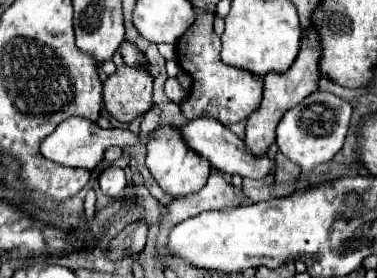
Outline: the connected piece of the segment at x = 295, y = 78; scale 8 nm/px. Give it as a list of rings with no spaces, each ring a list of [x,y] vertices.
[[[309,27],[305,37],[301,39],[299,55],[297,55],[295,63],[289,67],[289,71],[285,71],[285,73],[273,73],[273,71],[267,73],[265,89],[263,89],[263,103],[247,119],[247,131],[245,131],[247,133],[245,143],[247,143],[249,151],[255,153],[255,157],[263,157],[267,153],[269,145],[275,141],[275,127],[281,121],[281,117],[285,115],[285,111],[289,111],[291,107],[301,103],[307,95],[311,95],[317,89],[317,83],[319,83],[319,77],[321,77],[319,57],[321,57],[321,43],[319,43],[317,31],[313,27]]]

